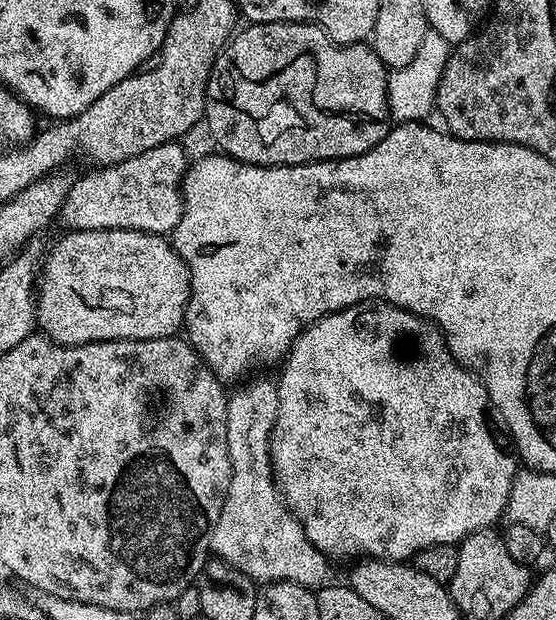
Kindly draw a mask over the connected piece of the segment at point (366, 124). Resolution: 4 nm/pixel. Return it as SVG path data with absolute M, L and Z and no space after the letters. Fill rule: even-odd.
M257 22L247 24L224 46L223 51L211 69L207 81L207 109L205 111L205 127L211 133L218 149L230 158L239 162L248 162L254 166L300 166L306 162L326 162L336 158L351 158L355 154L363 154L371 150L391 131L393 119L387 103L388 67L377 56L374 48L367 44L341 46L332 42L331 37L320 26L311 26L308 22Z

